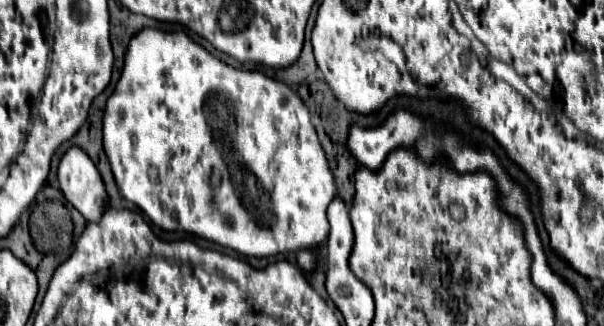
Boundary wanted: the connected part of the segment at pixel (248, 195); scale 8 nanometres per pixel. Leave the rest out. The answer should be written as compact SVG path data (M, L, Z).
M143 29L131 39L129 51L125 55L125 67L123 67L121 79L105 107L103 145L105 145L105 153L111 163L121 195L127 201L133 201L141 211L149 215L149 219L157 227L165 231L179 229L185 233L193 233L193 235L199 235L203 239L215 241L223 247L231 247L243 255L253 255L253 257L267 257L267 255L277 255L277 253L287 253L287 251L313 249L327 239L329 223L327 223L325 211L337 191L335 191L333 175L327 167L325 153L319 145L315 127L311 125L309 109L303 105L301 97L293 89L289 89L285 83L273 81L271 77L259 71L237 71L229 67L221 59L213 57L207 49L191 41L183 31L165 33L157 29Z

